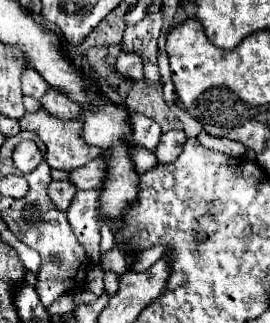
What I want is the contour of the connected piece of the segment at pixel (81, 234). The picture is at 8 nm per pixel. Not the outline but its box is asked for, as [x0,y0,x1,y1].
[67,190,101,264]

